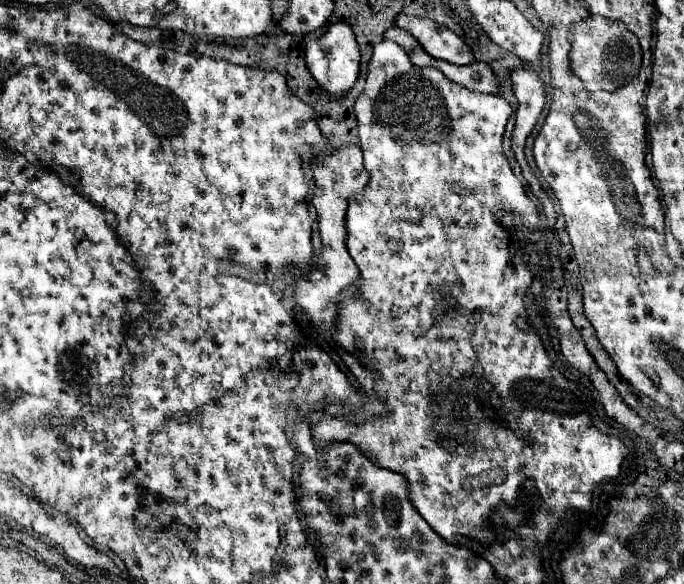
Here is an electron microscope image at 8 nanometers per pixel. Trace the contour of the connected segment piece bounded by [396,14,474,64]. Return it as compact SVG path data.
M400 14L396 18L396 26L410 32L432 58L440 58L450 64L474 62L474 52L452 30L448 30L446 26L430 18L416 18L416 16Z

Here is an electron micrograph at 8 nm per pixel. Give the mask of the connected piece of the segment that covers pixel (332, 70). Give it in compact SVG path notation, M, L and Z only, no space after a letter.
M338 22L338 24L332 24L324 36L308 42L306 66L322 90L326 90L336 100L344 98L348 94L348 90L354 88L354 84L358 80L358 66L360 66L360 50L358 50L352 28L344 22Z

